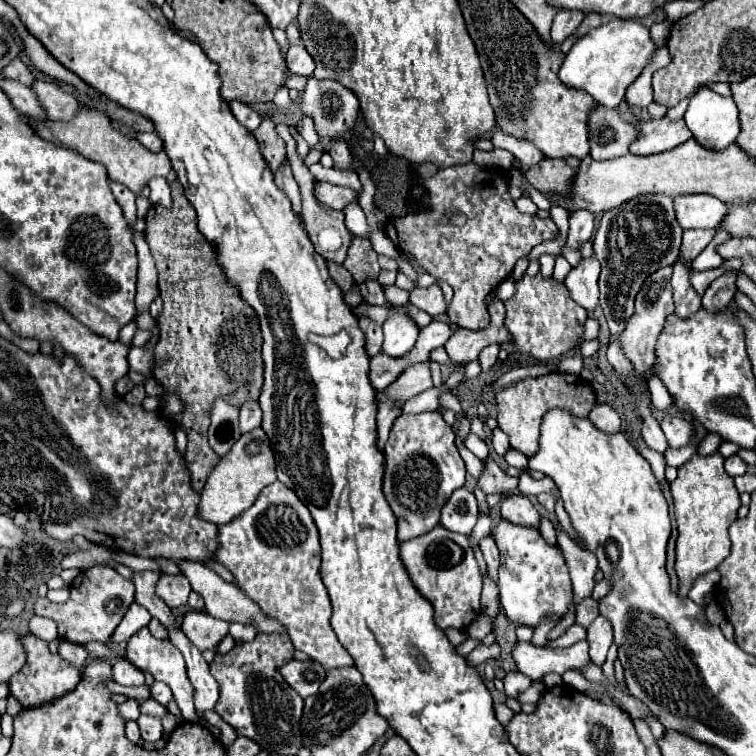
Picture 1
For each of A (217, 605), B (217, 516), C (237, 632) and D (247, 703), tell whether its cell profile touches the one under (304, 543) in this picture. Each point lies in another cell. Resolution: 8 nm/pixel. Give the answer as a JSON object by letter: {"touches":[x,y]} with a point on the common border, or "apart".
{"A":{"touches":[261,607]},"B":{"touches":[249,505]},"C":"apart","D":{"touches":[291,640]}}

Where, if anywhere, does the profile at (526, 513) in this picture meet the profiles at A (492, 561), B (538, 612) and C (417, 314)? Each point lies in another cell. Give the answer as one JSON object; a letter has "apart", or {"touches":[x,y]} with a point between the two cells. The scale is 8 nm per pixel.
{"A":"apart","B":{"touches":[519,524]},"C":"apart"}

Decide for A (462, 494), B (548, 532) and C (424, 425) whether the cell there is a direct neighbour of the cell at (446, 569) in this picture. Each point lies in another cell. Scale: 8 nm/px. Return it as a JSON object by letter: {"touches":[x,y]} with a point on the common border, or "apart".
{"A":{"touches":[453,530]},"B":"apart","C":{"touches":[421,535]}}

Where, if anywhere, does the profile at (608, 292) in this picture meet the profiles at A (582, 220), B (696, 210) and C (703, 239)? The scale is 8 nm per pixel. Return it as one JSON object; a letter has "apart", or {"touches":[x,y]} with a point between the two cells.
{"A":{"touches":[594,231]},"B":{"touches":[675,216]},"C":{"touches":[680,245]}}

